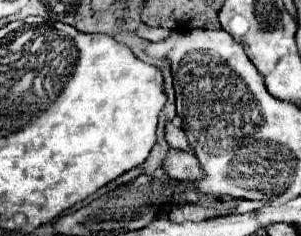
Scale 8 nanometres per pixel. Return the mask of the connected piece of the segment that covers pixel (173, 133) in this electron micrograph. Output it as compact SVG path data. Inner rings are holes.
M171 121L165 125L165 139L167 139L169 147L173 147L173 149L179 149L179 151L191 151L191 153L193 153L191 145L187 143L185 133L183 133L179 127L175 127Z

